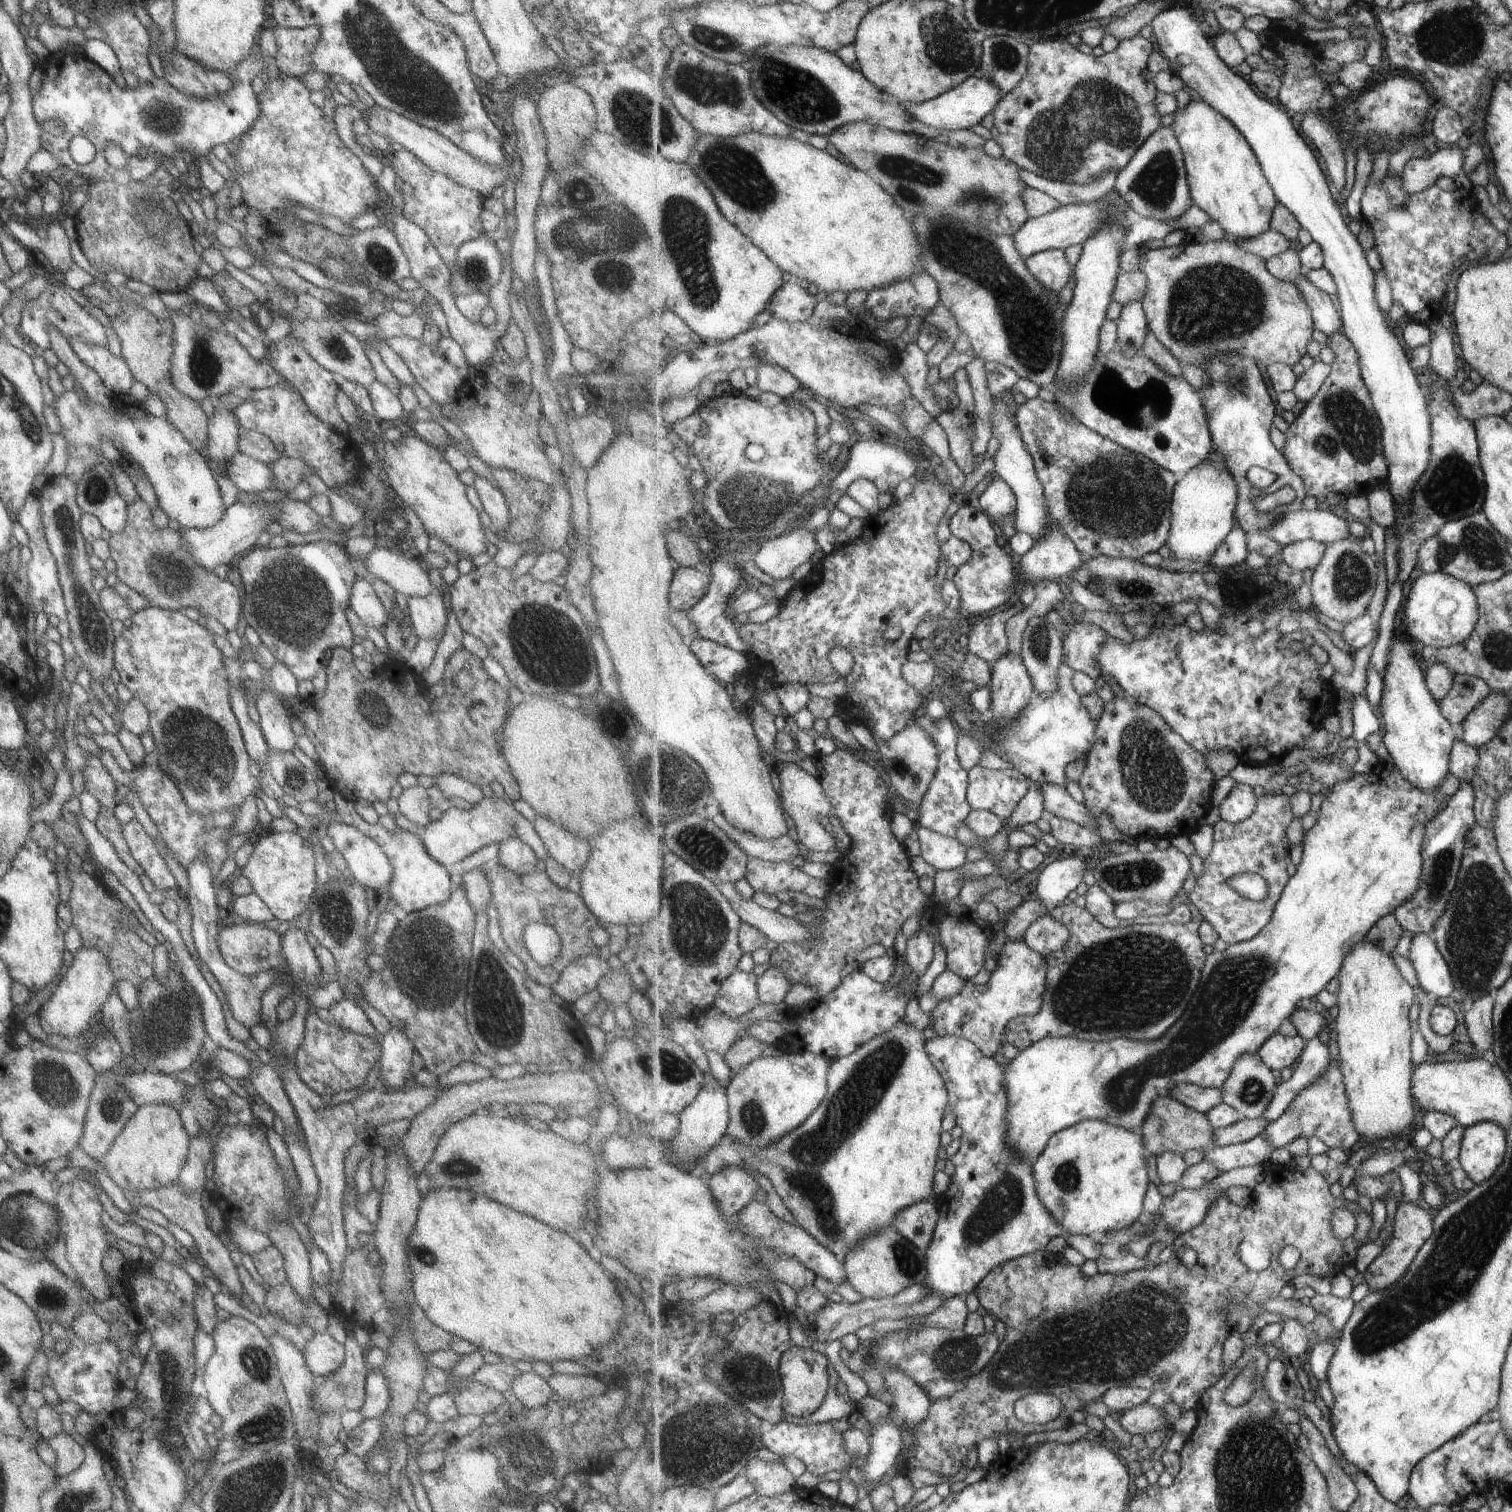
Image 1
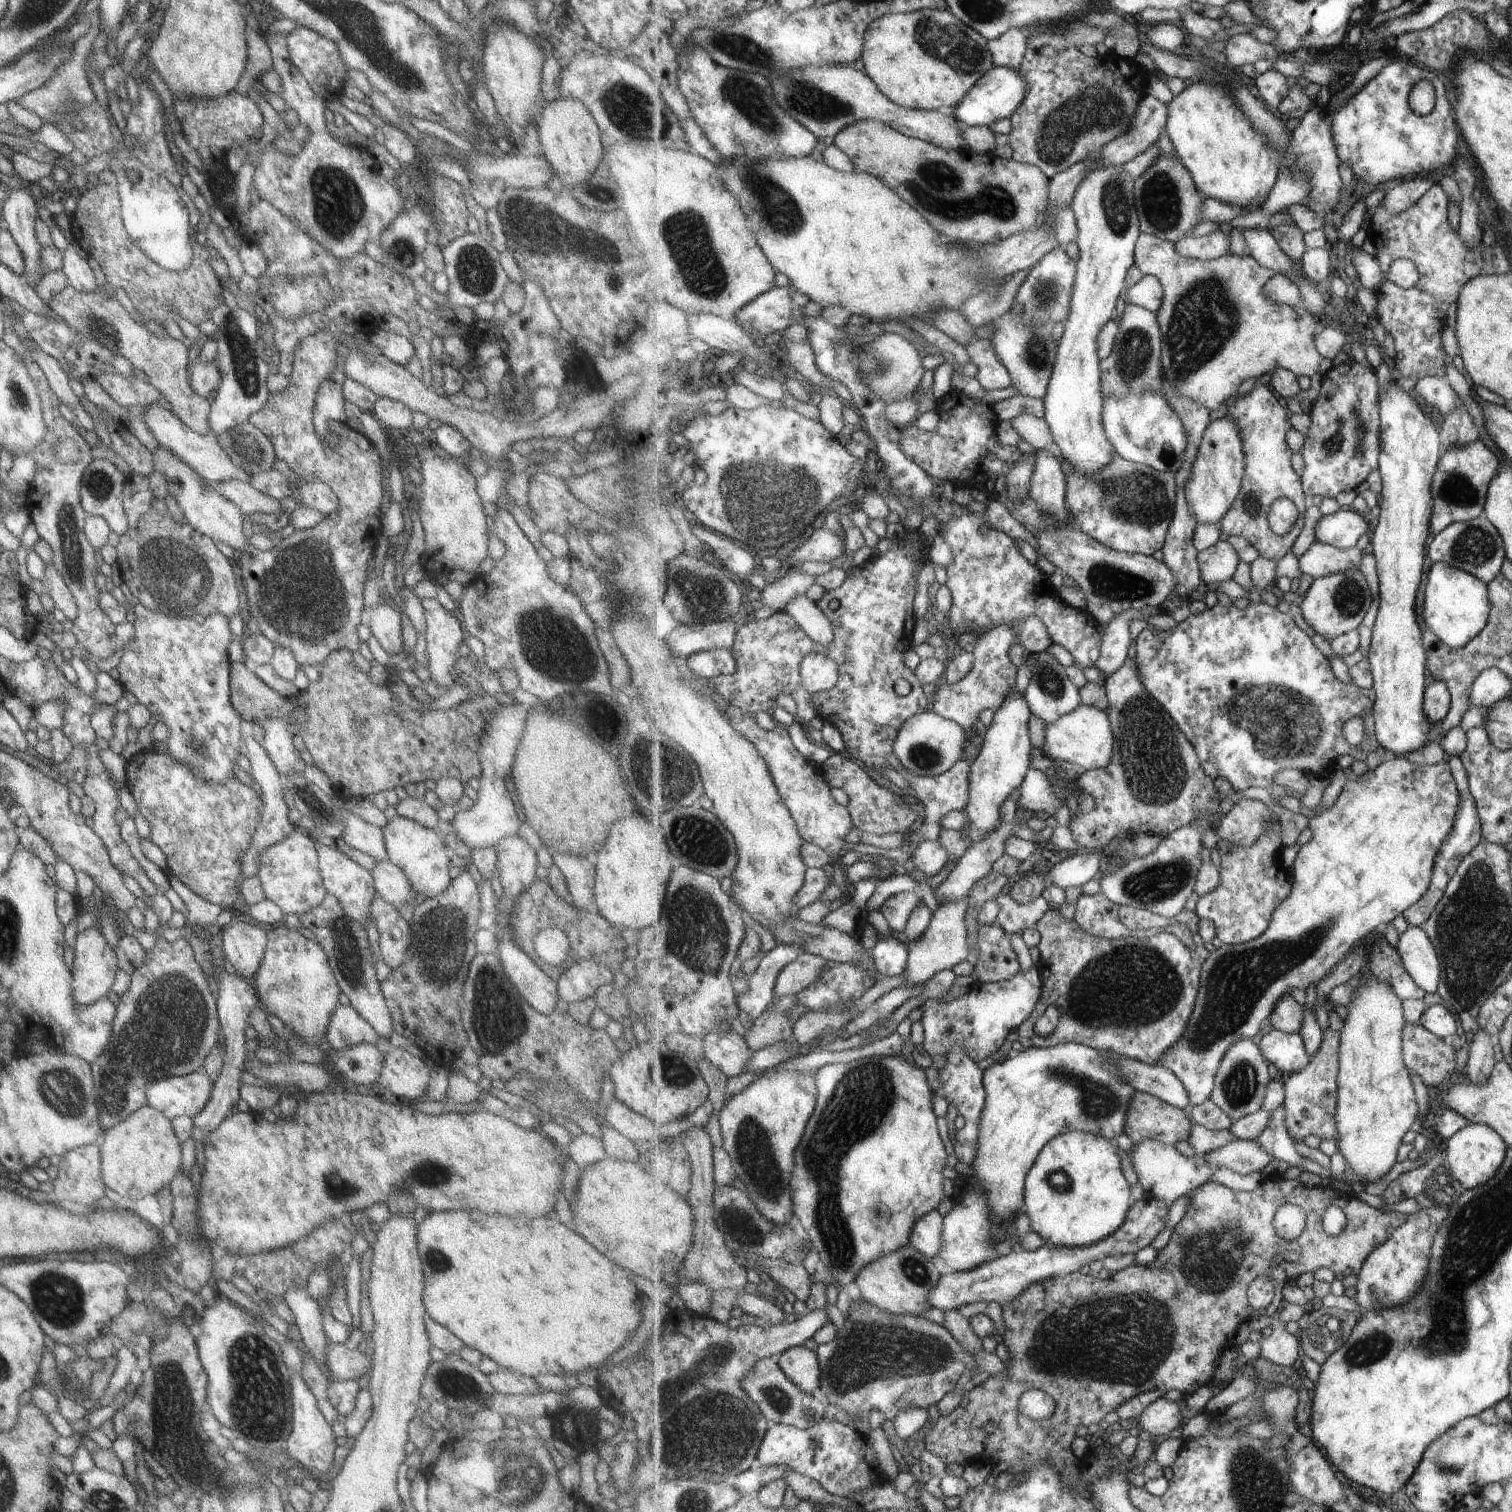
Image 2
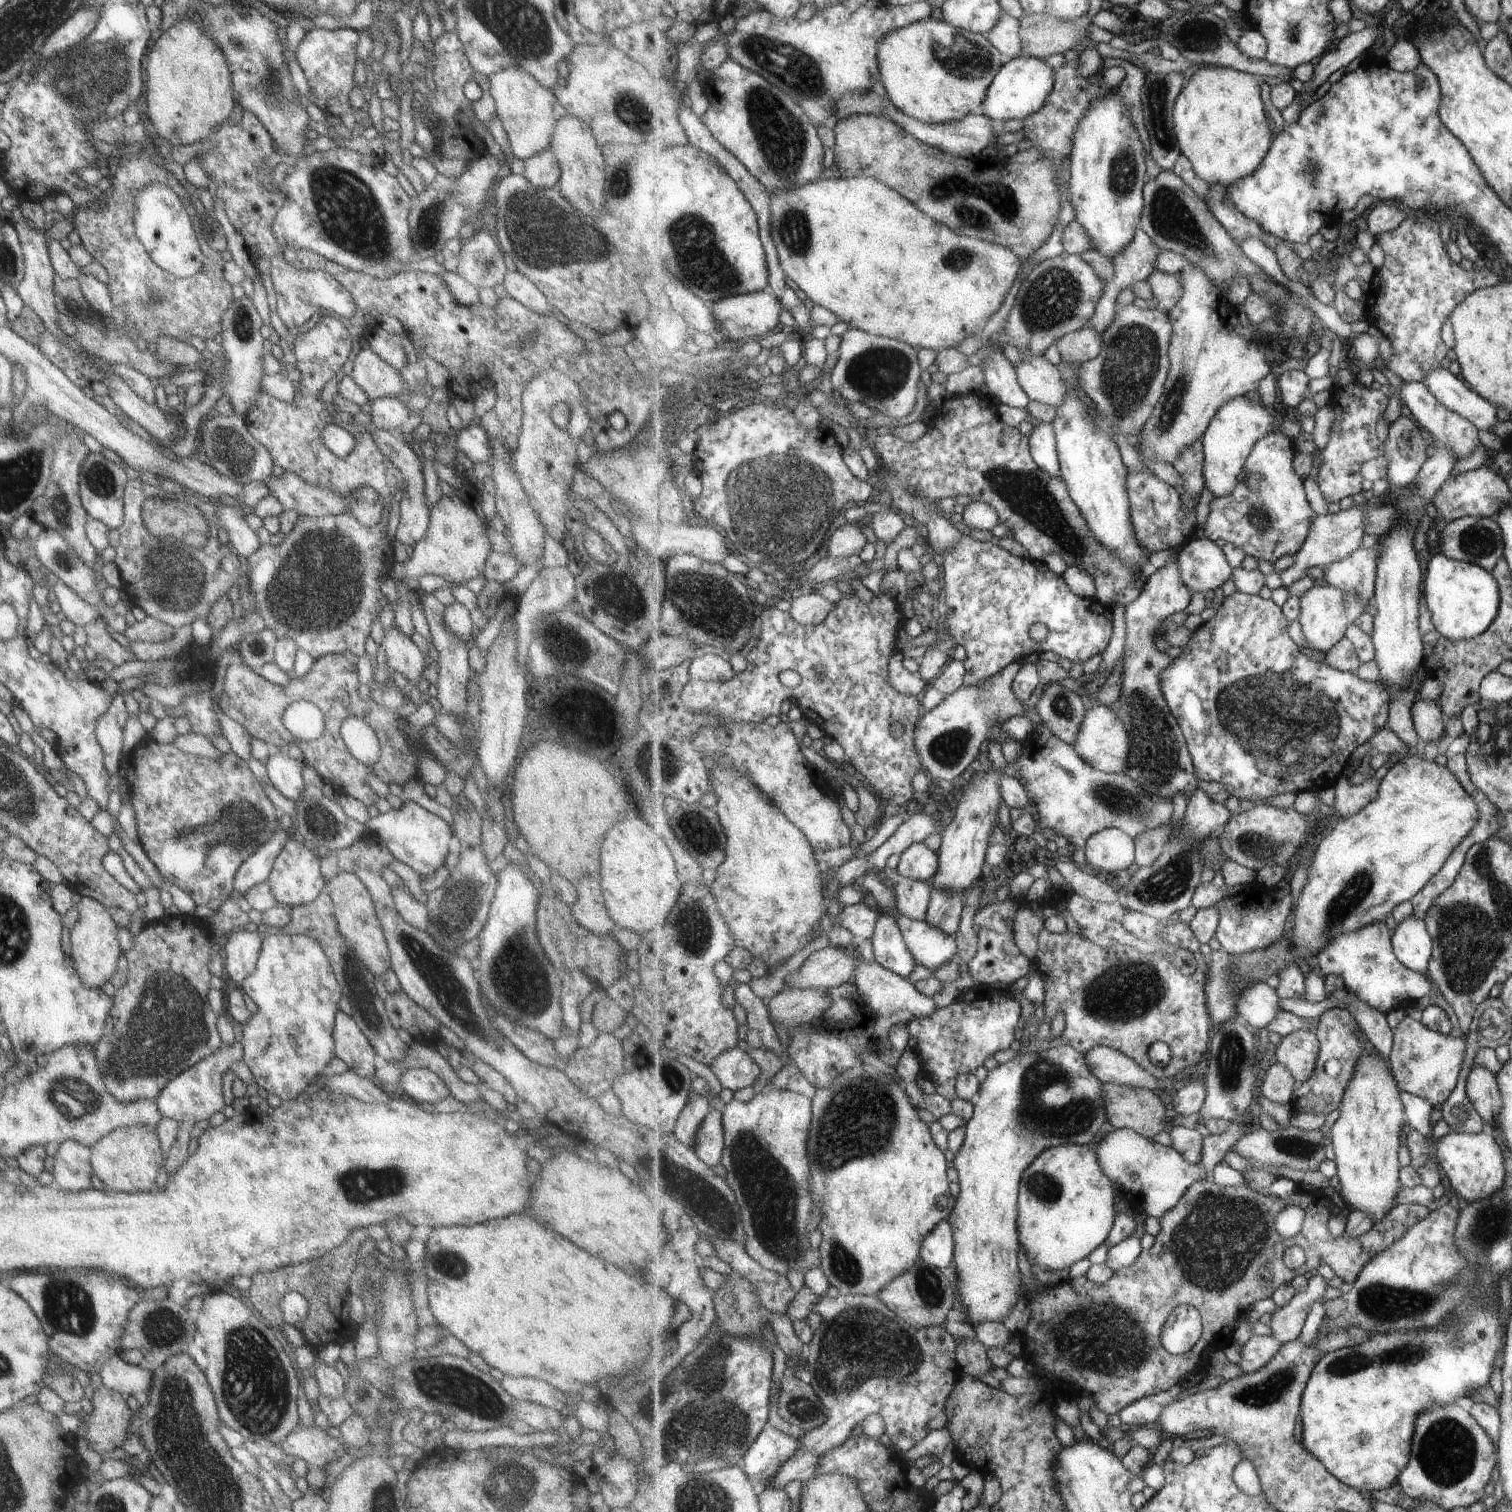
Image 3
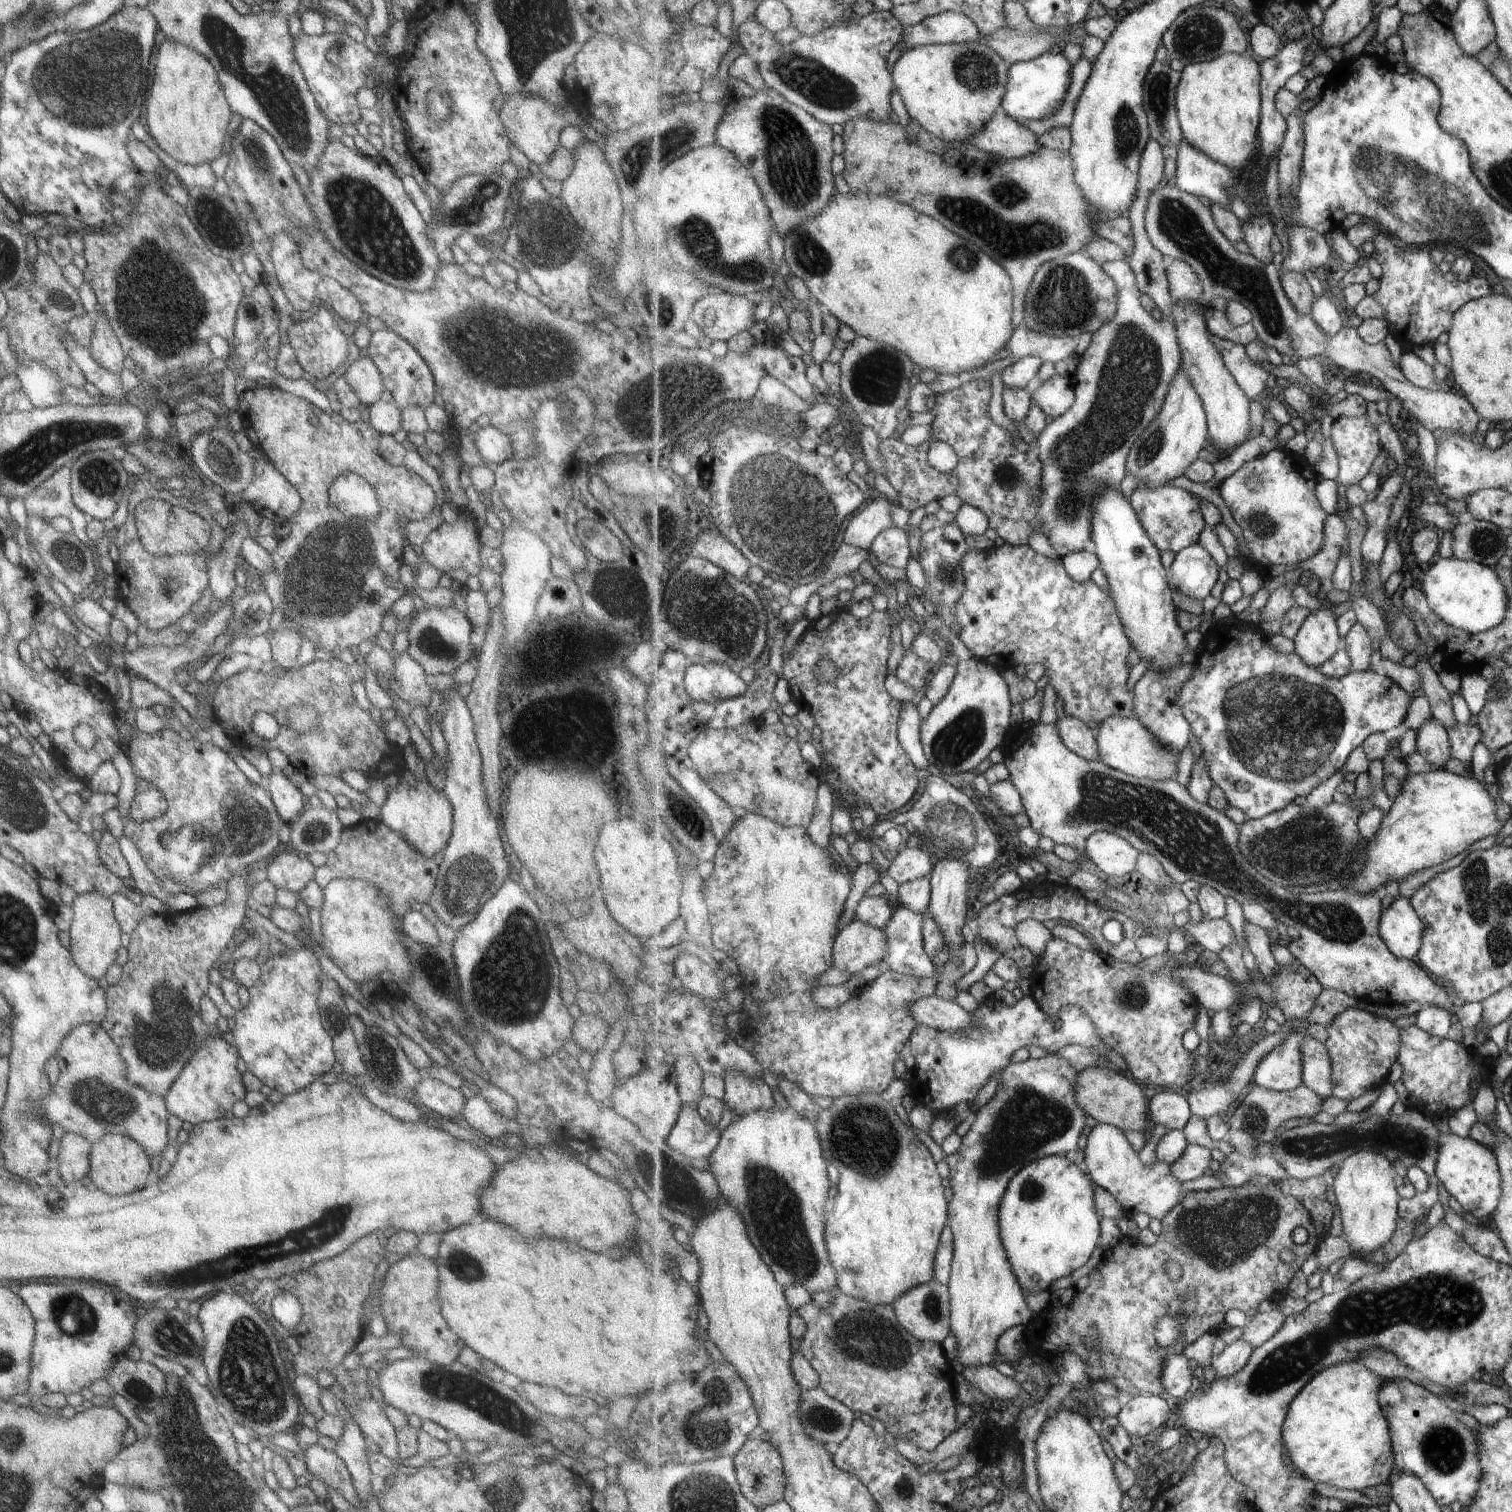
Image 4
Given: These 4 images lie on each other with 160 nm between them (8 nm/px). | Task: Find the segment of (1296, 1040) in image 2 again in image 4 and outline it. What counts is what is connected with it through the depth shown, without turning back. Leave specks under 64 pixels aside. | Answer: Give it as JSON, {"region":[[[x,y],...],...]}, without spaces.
{"region":[[[1309,1037],[1302,1047],[1304,1052],[1304,1084],[1324,1099],[1334,1096],[1334,1064],[1328,1046]]]}

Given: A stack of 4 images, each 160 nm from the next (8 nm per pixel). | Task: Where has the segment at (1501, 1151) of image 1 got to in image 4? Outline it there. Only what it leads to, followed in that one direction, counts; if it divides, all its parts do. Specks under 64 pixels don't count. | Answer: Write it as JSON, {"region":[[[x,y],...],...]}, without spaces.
{"region":[[[1443,1133],[1437,1158],[1434,1180],[1442,1183],[1450,1199],[1461,1203],[1467,1217],[1483,1222],[1487,1216],[1496,1212],[1502,1197],[1503,1174],[1494,1149],[1470,1136]]]}

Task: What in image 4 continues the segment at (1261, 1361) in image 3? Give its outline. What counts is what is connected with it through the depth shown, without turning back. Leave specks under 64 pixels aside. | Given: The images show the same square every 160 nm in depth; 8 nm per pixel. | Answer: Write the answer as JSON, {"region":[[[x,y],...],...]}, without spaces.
{"region":[[[1240,1338],[1226,1346],[1218,1355],[1211,1356],[1211,1364],[1215,1369],[1217,1379],[1226,1379],[1241,1372],[1256,1348]]]}

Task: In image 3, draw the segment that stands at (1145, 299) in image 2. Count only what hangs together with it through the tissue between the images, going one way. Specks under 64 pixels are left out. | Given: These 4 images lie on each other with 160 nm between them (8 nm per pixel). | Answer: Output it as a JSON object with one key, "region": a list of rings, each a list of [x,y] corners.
{"region":[[[1155,270],[1146,281],[1151,286],[1155,308],[1170,312],[1184,295],[1184,280],[1179,273],[1164,273]]]}

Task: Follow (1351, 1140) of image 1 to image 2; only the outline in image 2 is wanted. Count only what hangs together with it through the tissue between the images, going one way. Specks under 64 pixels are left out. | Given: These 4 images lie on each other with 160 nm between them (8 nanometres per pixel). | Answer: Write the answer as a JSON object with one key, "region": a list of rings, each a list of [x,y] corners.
{"region":[[[1333,1009],[1329,1028],[1324,1031],[1321,1048],[1318,1048],[1318,1051],[1312,1056],[1312,1061],[1299,1073],[1293,1073],[1284,1079],[1285,1099],[1283,1106],[1286,1110],[1286,1123],[1288,1124],[1291,1136],[1302,1140],[1302,1142],[1304,1142],[1304,1138],[1310,1134],[1319,1136],[1321,1140],[1335,1139],[1338,1142],[1340,1139],[1337,1130],[1336,1112],[1339,1098],[1340,1044],[1344,1024],[1343,1018]]]}

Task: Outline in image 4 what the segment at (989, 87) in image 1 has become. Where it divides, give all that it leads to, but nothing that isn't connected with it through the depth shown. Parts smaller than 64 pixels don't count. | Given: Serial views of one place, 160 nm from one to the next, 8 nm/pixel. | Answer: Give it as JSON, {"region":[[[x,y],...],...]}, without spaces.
{"region":[[[1064,52],[1045,53],[1030,61],[1014,64],[1009,69],[1008,89],[1002,108],[1011,117],[1026,121],[1040,121],[1056,113],[1072,86],[1074,64]]]}

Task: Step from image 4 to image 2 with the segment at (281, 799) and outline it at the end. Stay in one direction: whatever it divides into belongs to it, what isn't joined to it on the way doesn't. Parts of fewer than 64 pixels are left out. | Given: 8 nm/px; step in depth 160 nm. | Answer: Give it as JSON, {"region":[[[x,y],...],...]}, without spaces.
{"region":[[[271,717],[262,724],[264,733],[260,745],[263,747],[271,764],[276,768],[277,774],[281,775],[281,778],[291,773],[303,775],[304,769],[304,763],[299,757],[300,752],[297,752],[293,747],[292,734],[286,729],[288,723],[284,717]]]}

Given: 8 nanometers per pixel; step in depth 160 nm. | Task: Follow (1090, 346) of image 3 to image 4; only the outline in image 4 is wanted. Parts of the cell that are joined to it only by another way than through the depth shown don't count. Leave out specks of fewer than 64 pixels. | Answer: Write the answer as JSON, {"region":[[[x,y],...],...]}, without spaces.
{"region":[[[1020,324],[1008,342],[1009,356],[1039,357],[1044,363],[1056,363],[1077,355],[1077,338],[1052,337]]]}

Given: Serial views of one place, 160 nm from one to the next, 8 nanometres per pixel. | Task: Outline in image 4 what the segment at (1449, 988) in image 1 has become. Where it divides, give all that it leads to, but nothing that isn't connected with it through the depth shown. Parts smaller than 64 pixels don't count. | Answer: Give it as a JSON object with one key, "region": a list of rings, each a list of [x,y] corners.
{"region":[[[1399,898],[1380,918],[1380,935],[1399,958],[1416,959],[1421,950],[1424,924],[1410,898]]]}

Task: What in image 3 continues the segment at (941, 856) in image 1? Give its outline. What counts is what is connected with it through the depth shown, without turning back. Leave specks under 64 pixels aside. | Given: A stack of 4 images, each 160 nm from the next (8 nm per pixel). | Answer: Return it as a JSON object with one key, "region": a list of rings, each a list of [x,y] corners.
{"region":[[[915,843],[900,854],[896,872],[904,877],[928,881],[939,866],[938,851],[927,848],[923,843]]]}

